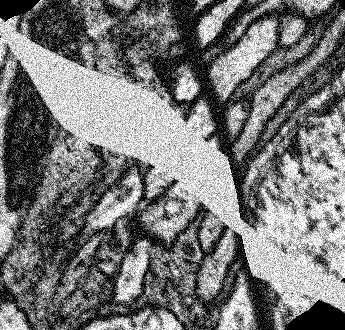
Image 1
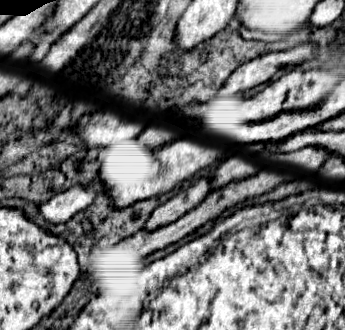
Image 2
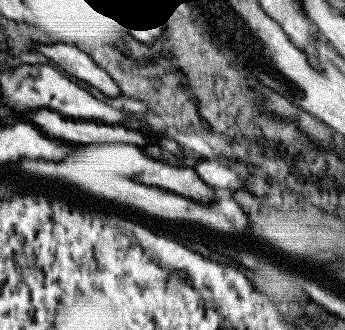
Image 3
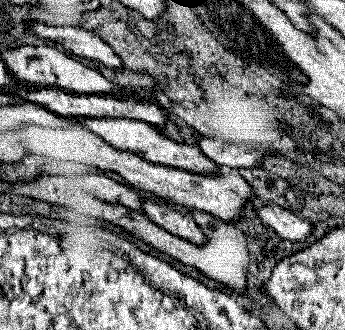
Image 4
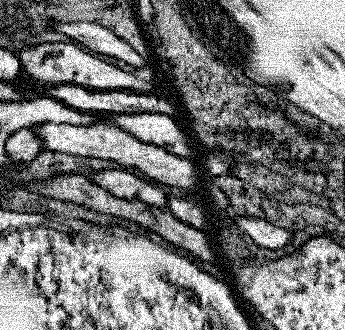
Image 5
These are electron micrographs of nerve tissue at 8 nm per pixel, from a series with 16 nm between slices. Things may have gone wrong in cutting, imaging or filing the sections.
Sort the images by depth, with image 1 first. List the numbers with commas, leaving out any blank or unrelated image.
1, 2, 4, 5, 3

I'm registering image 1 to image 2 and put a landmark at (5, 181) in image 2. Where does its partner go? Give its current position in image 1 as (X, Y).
(60, 314)

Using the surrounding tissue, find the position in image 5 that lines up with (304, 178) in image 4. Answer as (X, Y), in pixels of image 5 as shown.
(280, 185)

